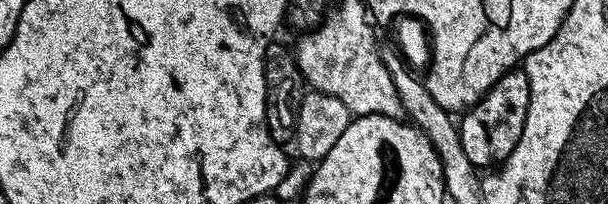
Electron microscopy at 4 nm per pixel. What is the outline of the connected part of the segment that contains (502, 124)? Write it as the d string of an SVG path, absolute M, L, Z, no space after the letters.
M524 71L506 72L473 108L463 113L464 121L459 121L460 141L466 150L466 158L470 158L470 162L480 170L503 164L512 153L513 144L522 138L522 126L526 126L526 110L529 106L530 82Z

